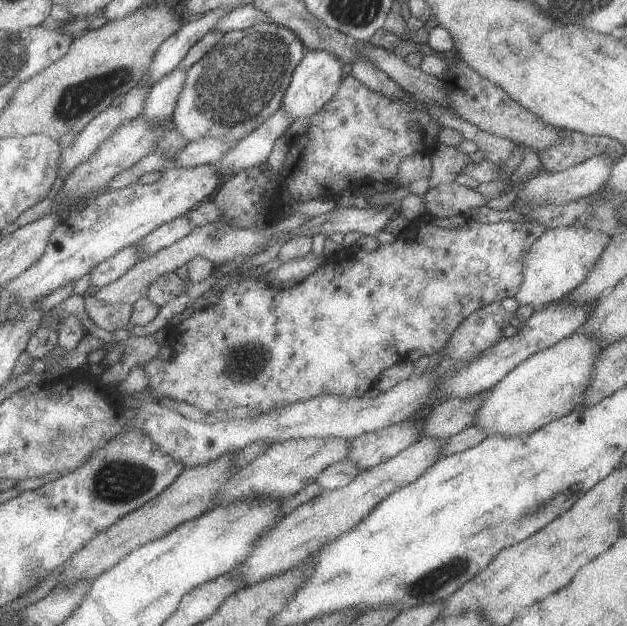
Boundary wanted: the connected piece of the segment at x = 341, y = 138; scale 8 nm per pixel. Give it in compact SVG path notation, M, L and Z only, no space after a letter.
M349 71L343 79L341 88L337 90L337 96L333 96L333 100L329 100L316 115L310 117L308 129L302 135L293 136L288 140L289 152L279 173L270 174L266 169L267 162L263 162L255 168L238 170L235 176L227 179L217 190L213 199L223 212L221 222L242 229L267 228L281 221L281 216L295 202L301 204L331 194L338 200L342 192L358 195L361 194L361 190L374 182L392 184L399 174L399 166L405 157L419 151L430 155L433 153L439 143L441 127L431 116L425 103L407 97L403 100L393 100L383 92L369 88Z

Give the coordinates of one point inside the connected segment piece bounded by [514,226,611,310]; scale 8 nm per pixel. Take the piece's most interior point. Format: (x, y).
(558, 261)

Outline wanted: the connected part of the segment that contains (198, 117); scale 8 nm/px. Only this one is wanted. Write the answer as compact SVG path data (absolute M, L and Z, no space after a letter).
M261 23L231 31L188 69L187 82L177 101L175 129L190 143L205 138L223 138L236 143L247 138L279 111L307 46L299 34L277 23Z

